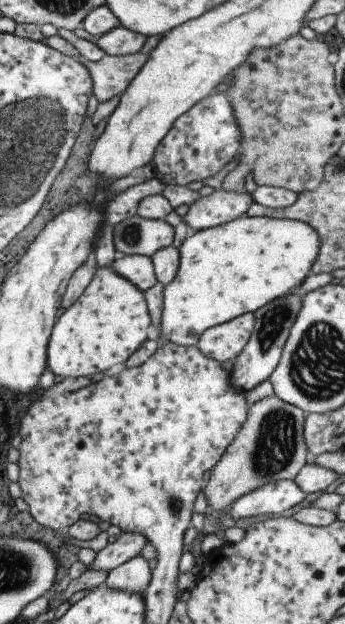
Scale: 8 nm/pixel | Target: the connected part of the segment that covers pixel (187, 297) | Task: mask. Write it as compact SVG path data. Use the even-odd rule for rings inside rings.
M244 214L240 215L240 217L236 217L236 219L232 219L232 221L229 221L228 223L222 223L222 225L216 227L208 227L208 229L202 229L202 231L189 232L186 239L178 248L179 262L176 275L168 285L163 287L160 331L162 331L164 339L170 343L178 344L179 346L196 346L198 338L202 335L202 332L205 329L230 321L243 313L253 313L253 311L256 311L256 309L262 307L262 305L266 305L268 301L275 300L277 297L284 297L284 295L288 295L288 293L292 291L299 291L299 286L302 281L304 281L304 278L310 275L310 267L312 267L312 264L318 255L319 247L320 243L316 231L314 231L308 223L302 223L302 221L296 221L294 219L256 217Z

